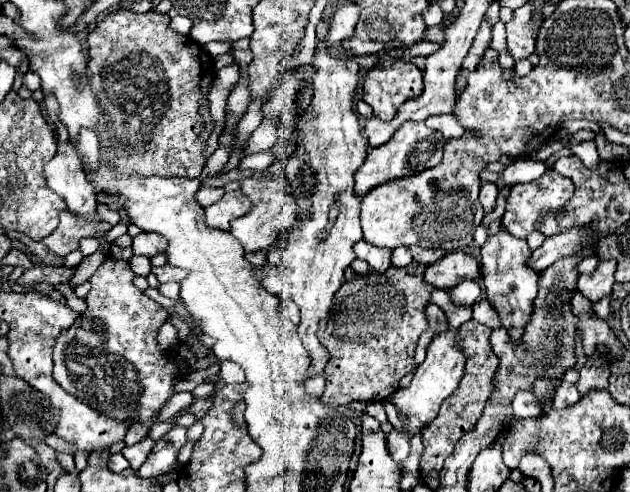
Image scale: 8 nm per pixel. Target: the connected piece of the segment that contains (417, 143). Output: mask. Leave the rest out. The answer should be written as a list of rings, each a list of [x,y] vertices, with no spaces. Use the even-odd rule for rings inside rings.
[[[406,122],[404,126],[400,126],[400,130],[396,130],[396,134],[386,144],[368,150],[364,164],[356,172],[356,194],[364,196],[368,190],[372,190],[372,186],[404,176],[414,176],[422,170],[436,166],[442,160],[444,140],[434,140],[432,134],[434,132],[420,122]]]

